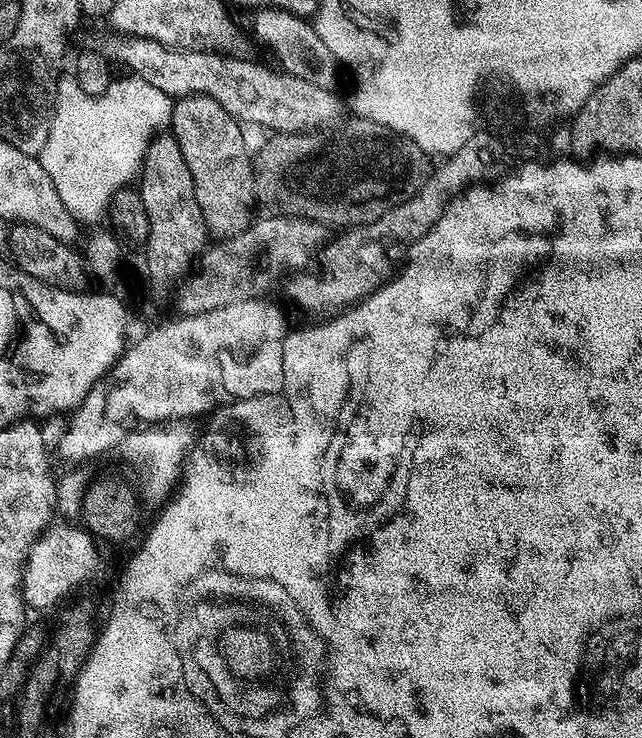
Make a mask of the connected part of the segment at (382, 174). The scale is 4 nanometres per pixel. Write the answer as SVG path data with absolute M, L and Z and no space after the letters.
M370 119L347 120L327 130L269 135L269 140L261 146L260 153L255 153L252 161L256 200L268 207L265 209L281 216L301 216L316 220L319 224L336 226L340 228L338 230L348 230L353 226L374 222L389 212L401 198L419 193L420 187L434 171L428 153L423 152L414 140L405 140L403 136L393 134L389 128Z

